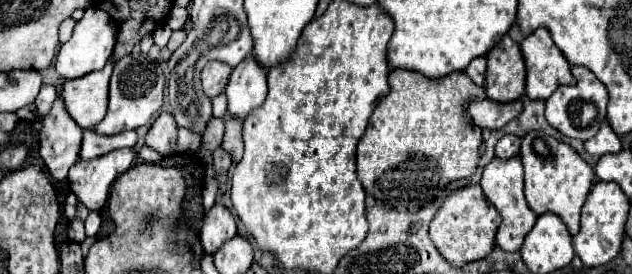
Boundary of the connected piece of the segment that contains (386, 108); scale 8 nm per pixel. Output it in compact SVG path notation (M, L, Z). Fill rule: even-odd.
M396 68L388 76L390 92L376 104L364 136L358 140L356 166L358 180L364 190L380 202L390 204L396 210L408 210L412 206L422 208L430 204L452 180L468 178L478 166L478 148L482 144L482 130L474 126L466 114L466 106L478 98L486 98L482 86L470 82L464 72L452 72L444 78L426 78L420 72Z

